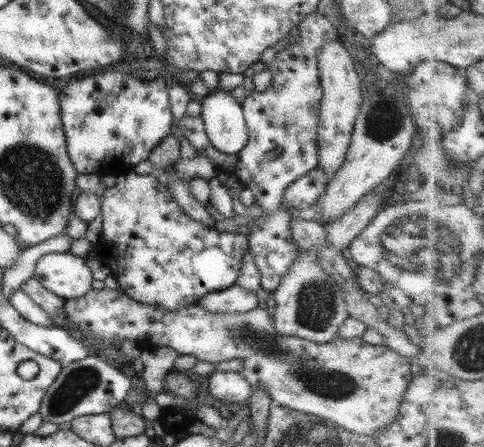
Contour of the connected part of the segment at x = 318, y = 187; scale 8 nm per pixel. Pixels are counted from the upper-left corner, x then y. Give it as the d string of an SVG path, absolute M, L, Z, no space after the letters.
M318 167L310 169L284 190L283 207L293 207L297 210L309 207L315 203L317 197L322 196L328 178Z

